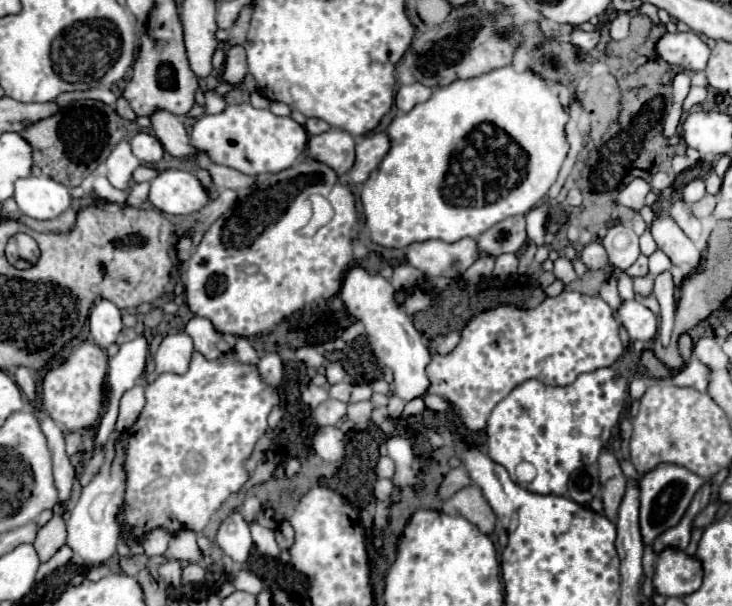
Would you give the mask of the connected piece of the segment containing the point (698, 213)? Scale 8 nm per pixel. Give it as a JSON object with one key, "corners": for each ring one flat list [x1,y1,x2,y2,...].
{"corners":[[711,195,703,197,703,199,697,201,697,203,691,203,691,211,693,211,693,215,695,215,697,219,709,217,711,211,713,211,713,207,715,207,715,197,711,197]]}

